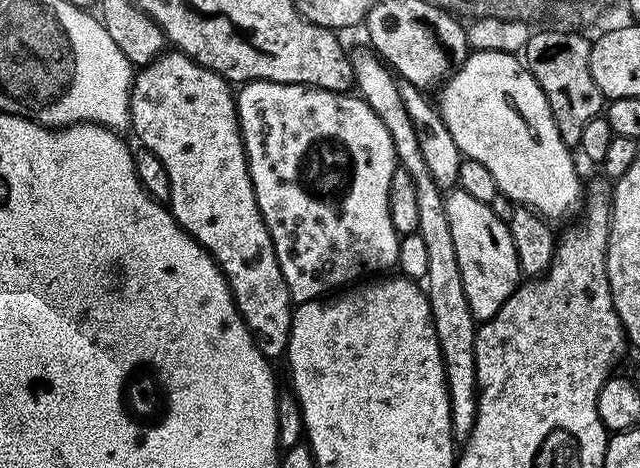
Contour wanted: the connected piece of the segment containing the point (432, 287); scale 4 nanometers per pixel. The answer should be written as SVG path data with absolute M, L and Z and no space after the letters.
M353 54L353 80L356 93L373 109L375 116L387 124L387 132L391 132L391 140L395 144L397 165L404 173L411 176L417 192L419 204L419 228L417 233L423 236L423 244L427 244L427 293L429 307L433 312L433 327L437 332L437 343L441 347L441 359L445 361L445 383L449 388L449 415L453 437L458 443L469 441L477 419L477 369L475 368L475 336L478 323L467 304L467 296L463 292L463 280L459 272L459 260L455 256L455 240L451 240L451 224L447 220L445 200L442 187L431 176L427 168L427 160L423 160L423 152L419 148L419 136L415 136L415 124L411 124L411 116L407 116L407 108L403 108L403 96L399 96L398 79L393 78L394 71L379 57L373 54Z

